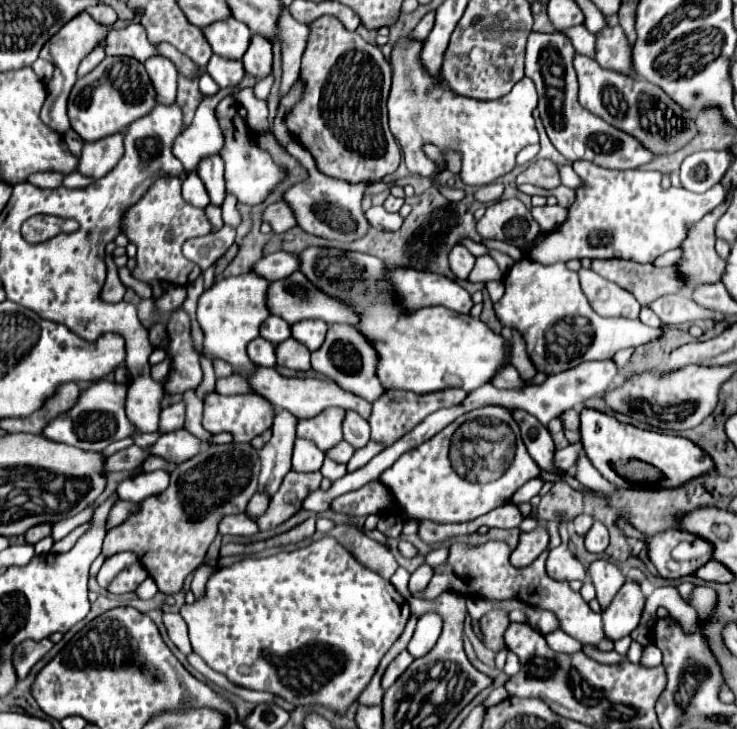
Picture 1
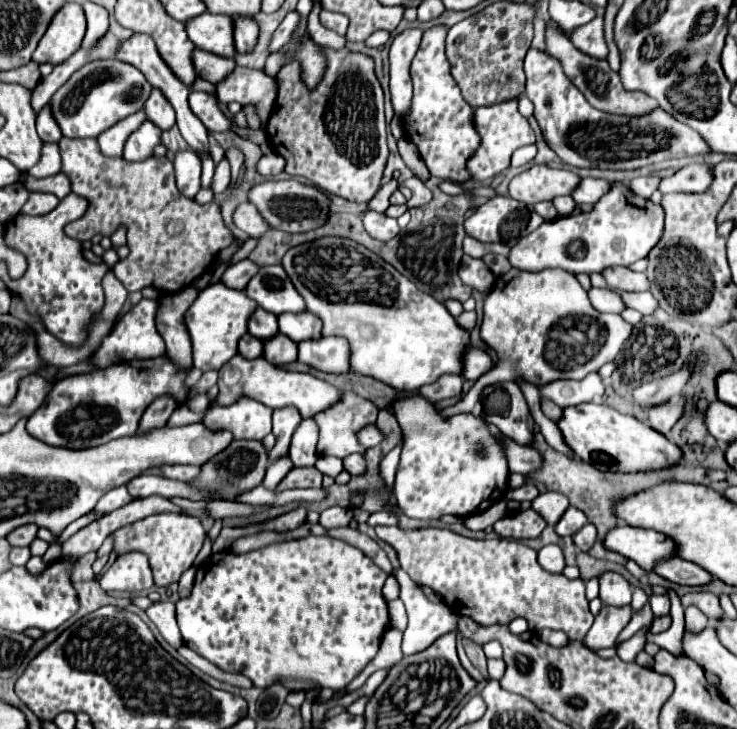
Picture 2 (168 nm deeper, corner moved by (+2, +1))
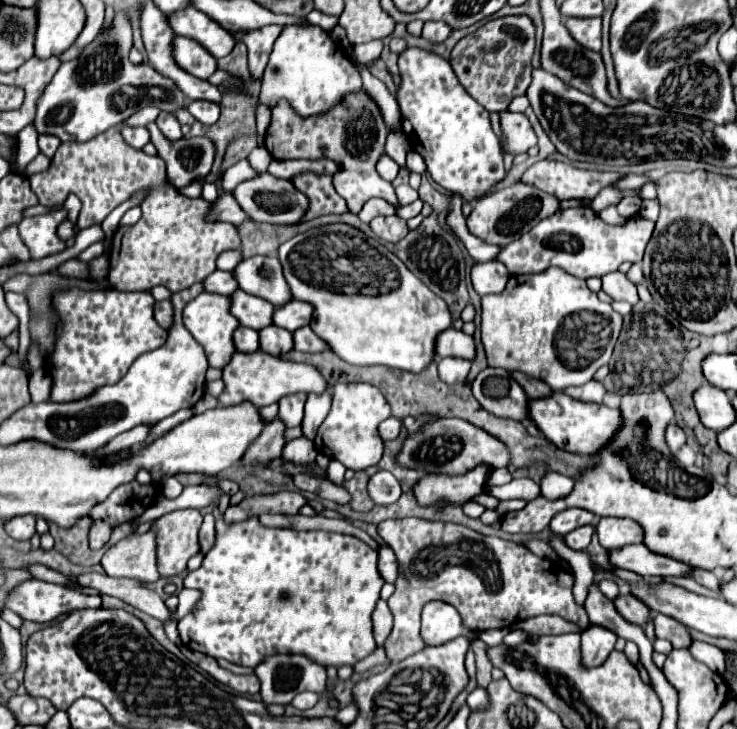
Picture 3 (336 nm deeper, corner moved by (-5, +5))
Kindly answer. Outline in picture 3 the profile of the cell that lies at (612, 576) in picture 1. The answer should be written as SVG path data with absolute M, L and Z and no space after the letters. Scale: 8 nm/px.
M618 595L614 601L618 613L632 625L640 625L644 627L650 621L650 611L648 607L644 607L644 603L640 603L640 599L636 599L634 595Z

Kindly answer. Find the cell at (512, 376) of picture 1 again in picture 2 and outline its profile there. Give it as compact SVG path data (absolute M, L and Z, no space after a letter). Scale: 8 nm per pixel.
M473 349L465 353L463 357L463 377L477 381L481 375L489 373L495 367L495 361L491 359L491 355L483 349Z

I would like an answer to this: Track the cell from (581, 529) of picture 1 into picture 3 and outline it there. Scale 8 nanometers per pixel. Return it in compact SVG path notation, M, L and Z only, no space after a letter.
M564 509L556 513L550 521L550 529L558 535L566 535L568 531L574 531L576 527L590 525L594 521L594 513L584 509Z

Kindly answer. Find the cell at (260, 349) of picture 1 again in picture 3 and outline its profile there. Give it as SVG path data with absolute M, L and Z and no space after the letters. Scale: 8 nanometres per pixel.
M238 327L232 335L232 341L236 351L244 351L244 353L258 351L258 333L248 327Z

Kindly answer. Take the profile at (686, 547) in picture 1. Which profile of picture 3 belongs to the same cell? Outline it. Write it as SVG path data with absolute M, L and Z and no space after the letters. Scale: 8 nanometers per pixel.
M602 517L596 525L596 535L600 539L600 545L608 551L612 551L612 547L642 543L644 539L644 531L636 521L618 517Z

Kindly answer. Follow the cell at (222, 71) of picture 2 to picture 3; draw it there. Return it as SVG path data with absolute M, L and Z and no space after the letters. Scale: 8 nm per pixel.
M188 37L172 39L172 57L180 69L198 79L208 79L216 71L216 59L212 59L200 43Z

